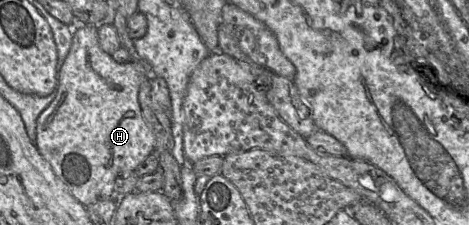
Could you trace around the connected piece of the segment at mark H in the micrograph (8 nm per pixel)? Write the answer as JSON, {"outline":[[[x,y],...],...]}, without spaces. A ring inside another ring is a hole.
{"outline":[[[86,25],[75,27],[73,29],[73,40],[70,51],[58,73],[57,95],[50,105],[40,114],[37,119],[37,138],[36,146],[41,155],[49,162],[57,177],[67,186],[70,193],[85,207],[96,203],[99,200],[110,199],[114,197],[116,180],[119,177],[126,176],[130,173],[135,173],[136,168],[155,150],[155,135],[146,120],[143,117],[141,106],[139,103],[139,89],[145,79],[150,79],[150,65],[140,59],[132,60],[128,63],[118,63],[113,56],[106,53],[100,46],[98,40],[98,29],[100,25]]]}

